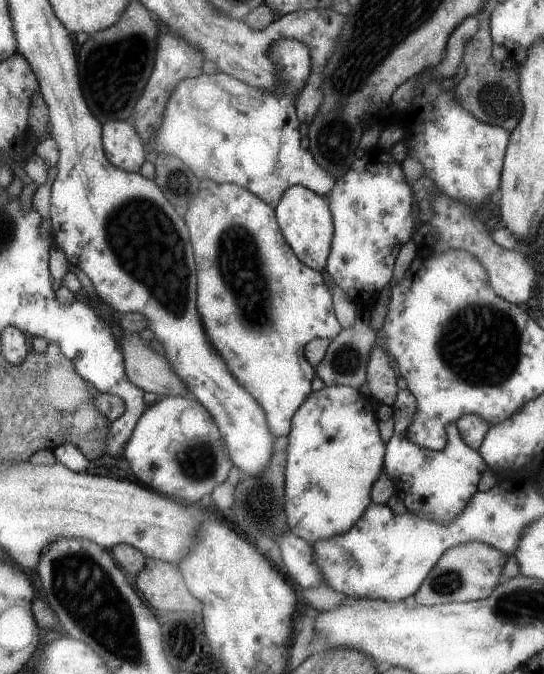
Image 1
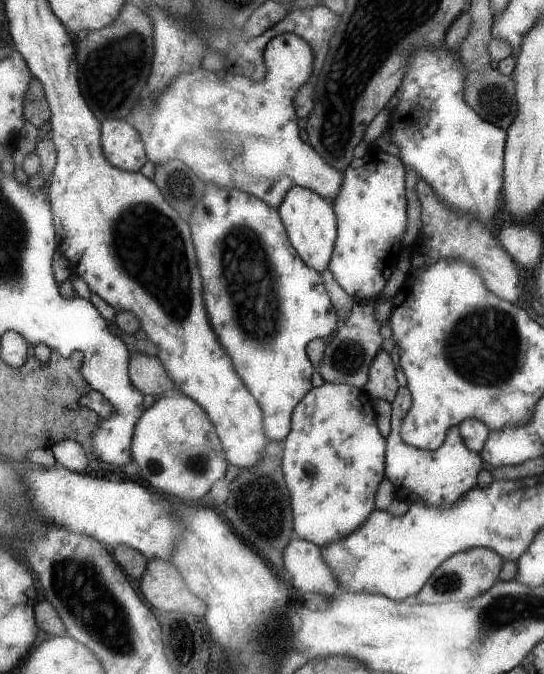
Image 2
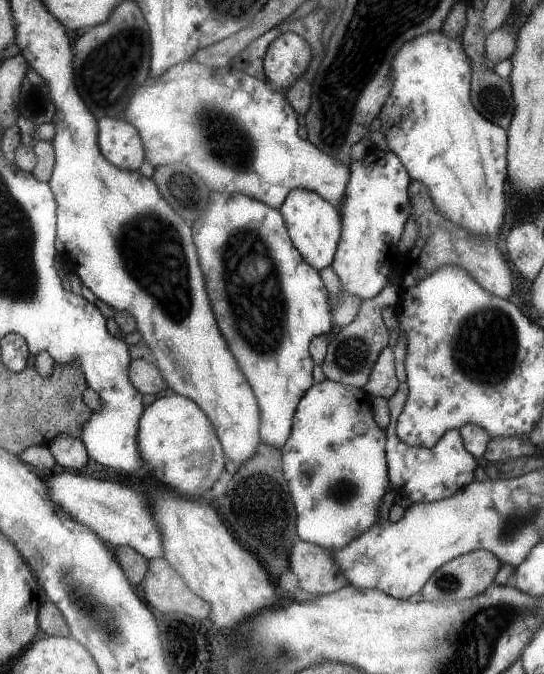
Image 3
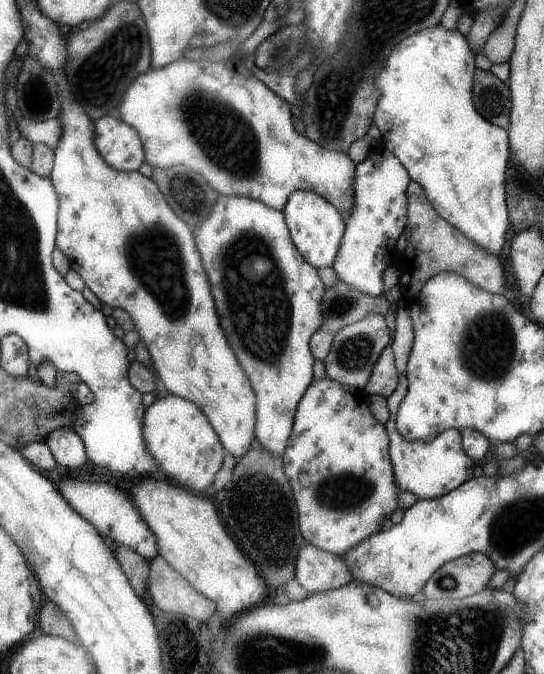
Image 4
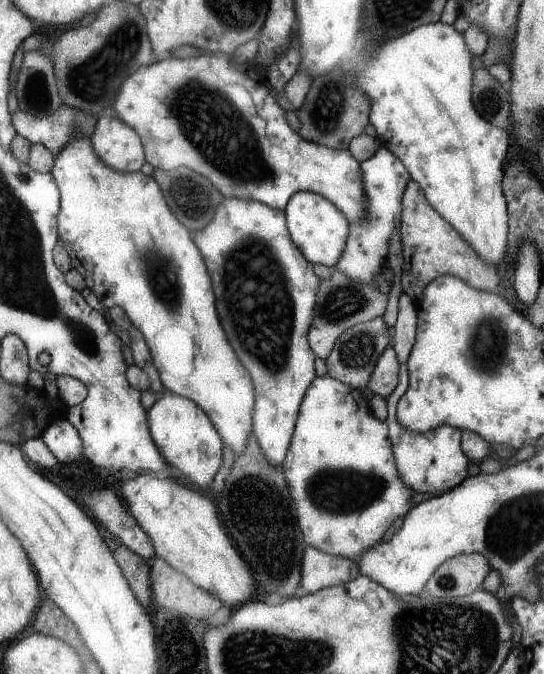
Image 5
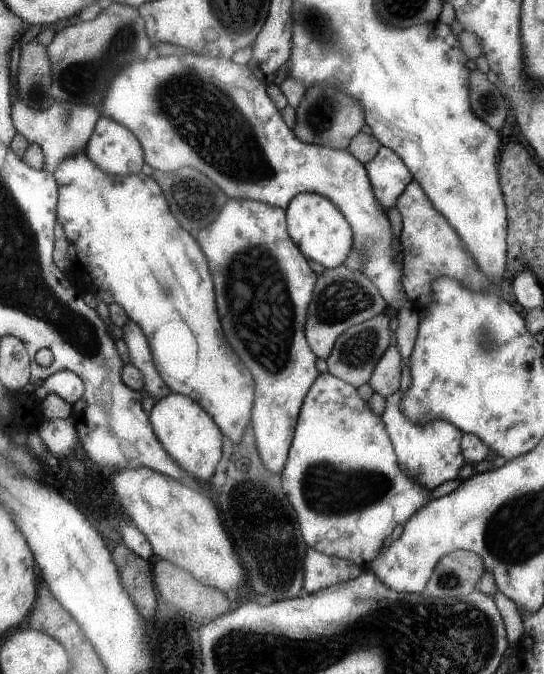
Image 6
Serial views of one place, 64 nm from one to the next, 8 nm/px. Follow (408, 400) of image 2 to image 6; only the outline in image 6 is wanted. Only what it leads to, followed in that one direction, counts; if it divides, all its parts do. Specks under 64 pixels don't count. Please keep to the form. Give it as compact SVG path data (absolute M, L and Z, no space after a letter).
M403 365L402 384L393 395L385 399L386 408L381 417L390 431L391 441L403 470L412 475L427 491L433 491L444 482L461 480L458 479L458 472L462 464L466 464L465 456L463 452L460 452L460 438L462 438L463 430L443 420L426 424L411 423L402 411L403 396L410 390L411 380L410 367Z

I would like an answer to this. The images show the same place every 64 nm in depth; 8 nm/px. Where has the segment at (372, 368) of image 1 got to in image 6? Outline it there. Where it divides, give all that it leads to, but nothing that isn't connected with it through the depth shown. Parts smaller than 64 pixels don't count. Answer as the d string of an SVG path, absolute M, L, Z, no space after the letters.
M392 343L380 357L371 380L368 382L374 392L381 394L384 398L393 395L402 384L403 365L399 347Z

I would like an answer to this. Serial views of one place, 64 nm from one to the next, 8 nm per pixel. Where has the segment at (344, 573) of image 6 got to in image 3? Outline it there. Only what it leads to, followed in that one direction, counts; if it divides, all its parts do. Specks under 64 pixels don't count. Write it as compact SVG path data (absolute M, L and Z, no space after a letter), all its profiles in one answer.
M302 540L292 546L288 569L296 574L300 588L312 594L333 593L349 584L342 571L333 563L331 552Z

